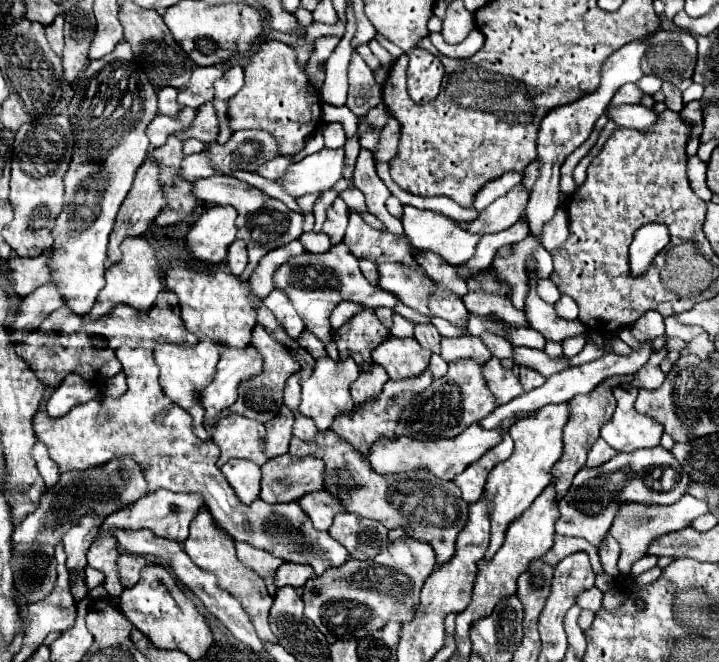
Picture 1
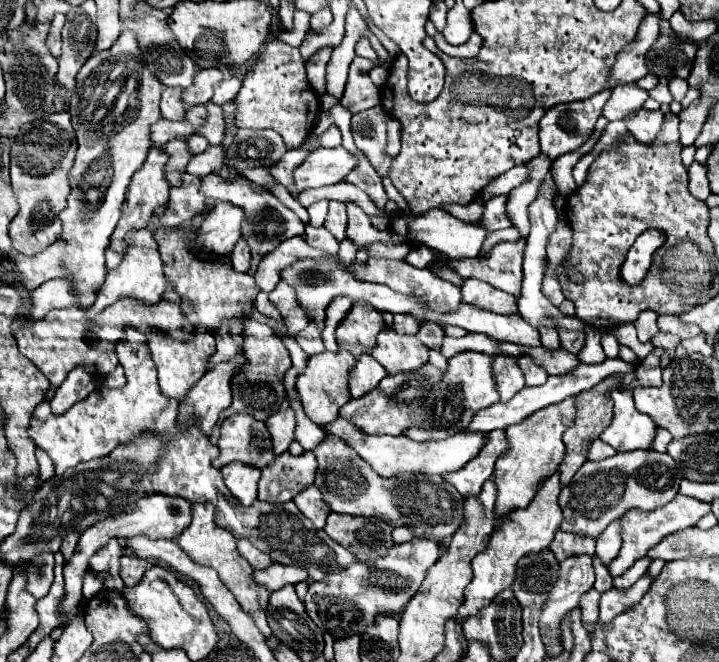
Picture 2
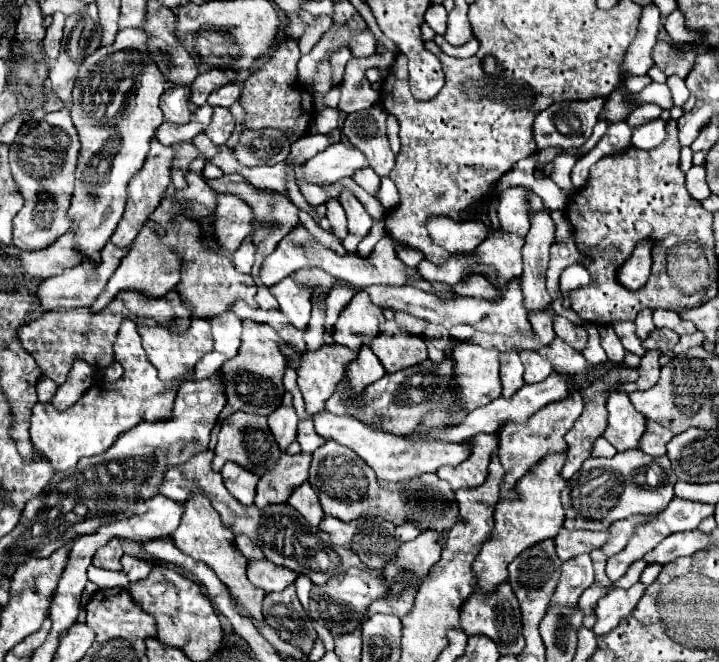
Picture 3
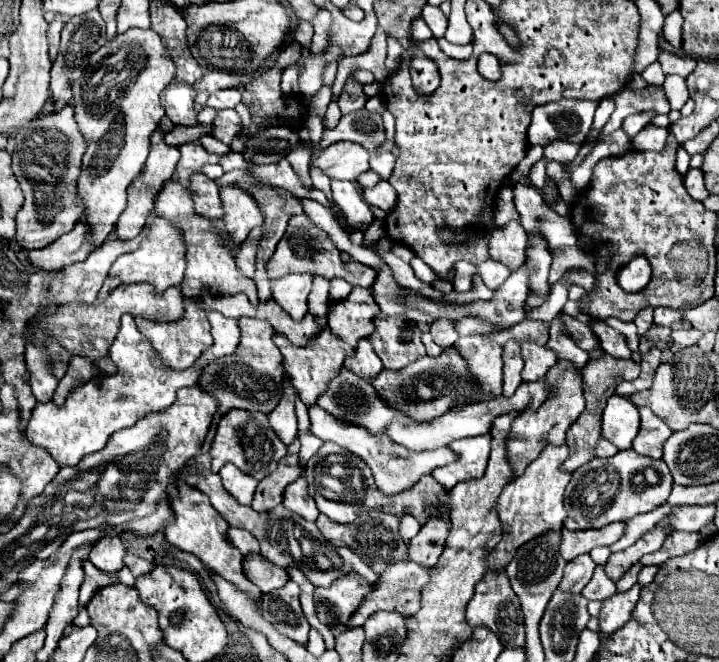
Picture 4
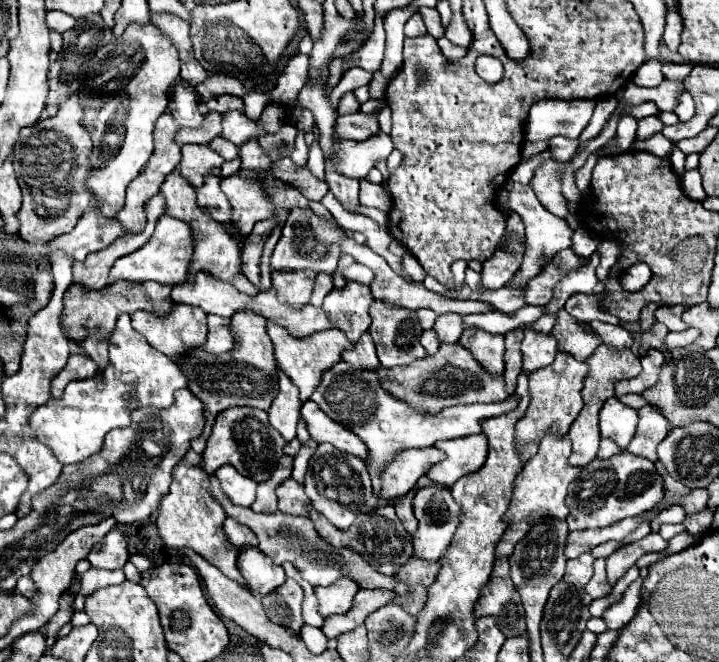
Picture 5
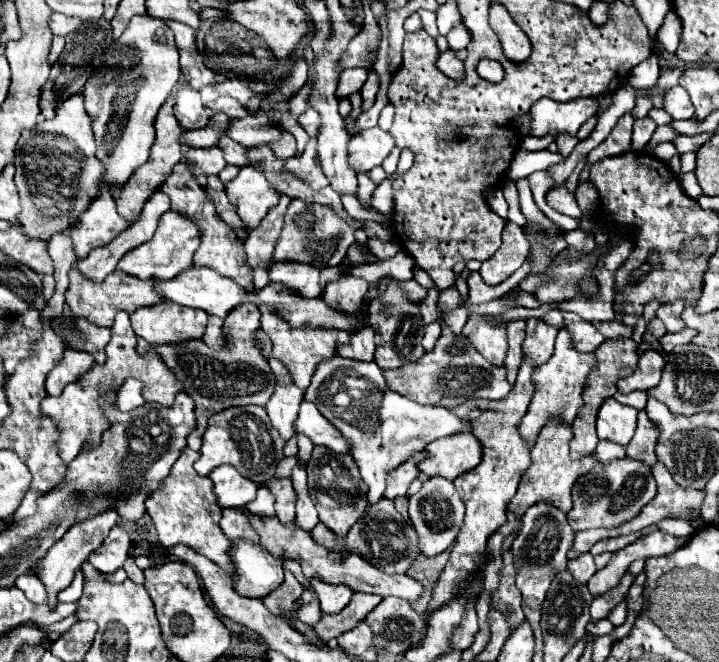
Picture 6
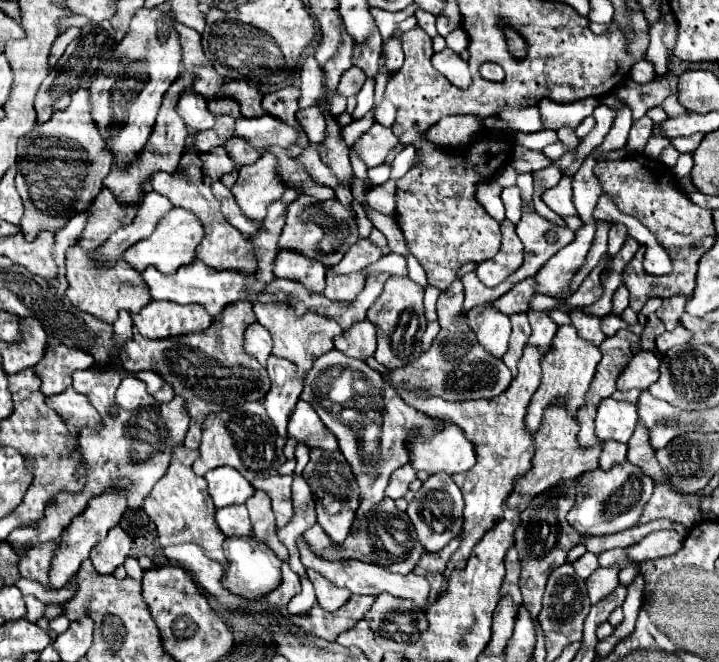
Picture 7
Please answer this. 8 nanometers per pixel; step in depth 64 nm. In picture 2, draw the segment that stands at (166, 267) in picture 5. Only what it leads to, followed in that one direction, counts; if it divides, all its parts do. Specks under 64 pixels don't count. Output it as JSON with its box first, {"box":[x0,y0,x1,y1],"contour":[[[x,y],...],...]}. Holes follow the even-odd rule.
{"box":[86,228,168,318],"contour":[[[148,228],[130,232],[126,242],[128,242],[128,248],[126,248],[126,254],[124,254],[120,266],[106,274],[106,282],[100,288],[94,306],[86,310],[86,318],[94,318],[98,312],[112,306],[120,298],[132,298],[132,300],[138,300],[146,306],[156,304],[162,298],[162,292],[168,288],[168,282],[164,280],[164,262],[160,258],[158,244],[156,244],[152,232]]]}

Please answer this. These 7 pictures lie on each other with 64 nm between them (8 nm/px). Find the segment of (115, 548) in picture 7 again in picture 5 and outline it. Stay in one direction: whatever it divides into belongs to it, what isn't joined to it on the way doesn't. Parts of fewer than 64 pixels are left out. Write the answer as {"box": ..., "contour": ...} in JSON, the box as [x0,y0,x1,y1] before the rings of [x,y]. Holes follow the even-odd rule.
{"box":[88,530,128,570],"contour":[[[110,530],[108,536],[92,552],[88,554],[88,560],[94,568],[104,568],[104,570],[118,570],[124,568],[128,560],[128,550],[126,550],[126,536],[120,534],[120,530]]]}

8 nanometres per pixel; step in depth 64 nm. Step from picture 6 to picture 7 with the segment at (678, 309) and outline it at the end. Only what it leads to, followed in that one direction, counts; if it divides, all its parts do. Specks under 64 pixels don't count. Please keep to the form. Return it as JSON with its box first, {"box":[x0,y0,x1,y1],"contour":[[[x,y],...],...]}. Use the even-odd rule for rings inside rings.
{"box":[656,296,686,330],"contour":[[[674,296],[672,300],[662,302],[662,308],[656,312],[656,316],[664,322],[666,330],[674,330],[680,324],[684,306],[686,306],[686,296]]]}

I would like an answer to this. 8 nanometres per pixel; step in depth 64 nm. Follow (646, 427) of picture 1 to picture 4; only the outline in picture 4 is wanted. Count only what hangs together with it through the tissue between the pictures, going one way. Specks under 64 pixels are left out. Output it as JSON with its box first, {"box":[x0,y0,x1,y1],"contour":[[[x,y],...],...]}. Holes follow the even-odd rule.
{"box":[602,396,640,450],"contour":[[[610,396],[602,416],[602,436],[618,450],[632,448],[632,440],[640,430],[638,408],[626,396]]]}

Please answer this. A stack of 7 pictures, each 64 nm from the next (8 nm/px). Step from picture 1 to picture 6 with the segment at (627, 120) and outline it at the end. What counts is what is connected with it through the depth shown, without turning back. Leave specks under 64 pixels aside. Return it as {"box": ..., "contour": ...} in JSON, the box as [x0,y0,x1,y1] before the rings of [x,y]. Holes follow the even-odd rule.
{"box":[654,142,676,162],"contour":[[[660,142],[660,144],[654,148],[654,156],[660,158],[660,160],[664,160],[664,162],[668,162],[674,154],[676,154],[676,148],[674,148],[672,142]]]}

